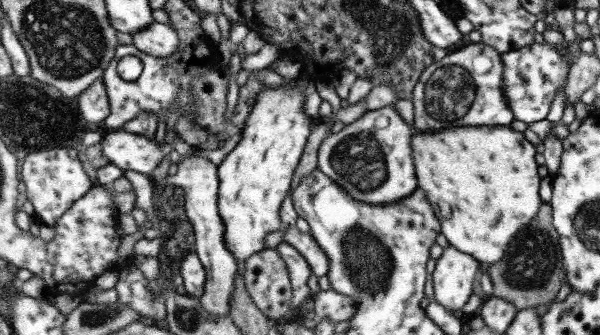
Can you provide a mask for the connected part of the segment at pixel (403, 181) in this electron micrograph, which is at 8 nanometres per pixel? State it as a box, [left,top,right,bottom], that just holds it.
[317,105,417,204]

